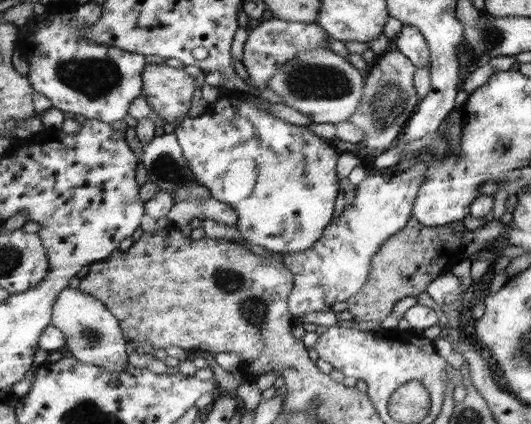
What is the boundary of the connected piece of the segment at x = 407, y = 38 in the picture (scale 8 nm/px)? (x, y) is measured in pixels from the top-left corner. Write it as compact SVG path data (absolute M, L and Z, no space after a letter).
M403 25L393 39L393 48L404 52L413 61L417 69L430 68L430 49L423 34L412 25Z

